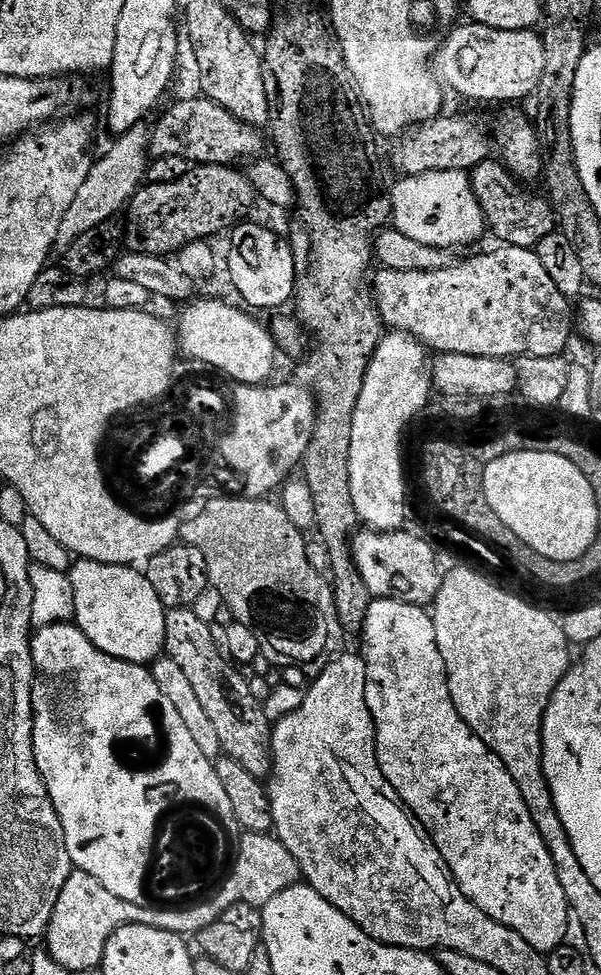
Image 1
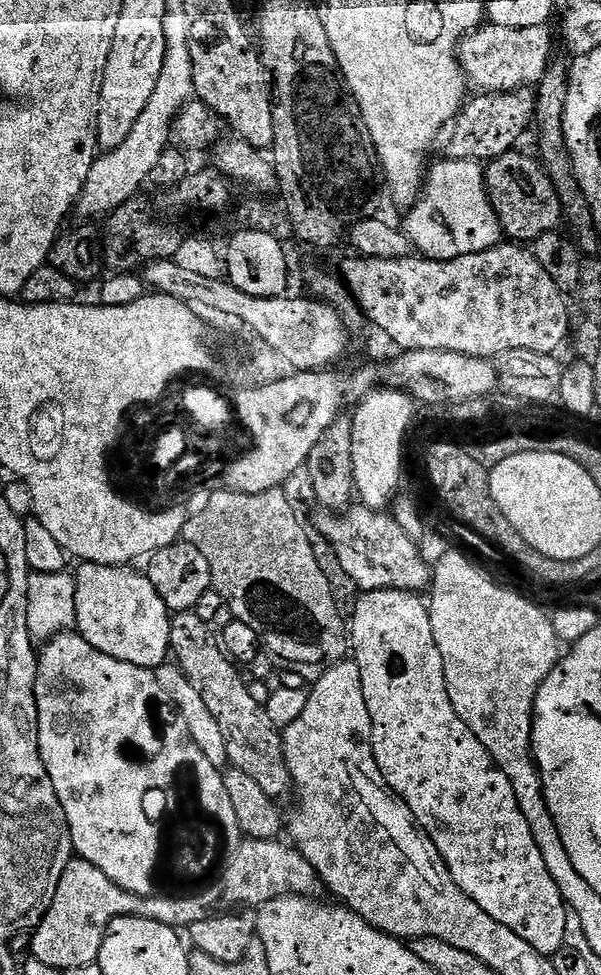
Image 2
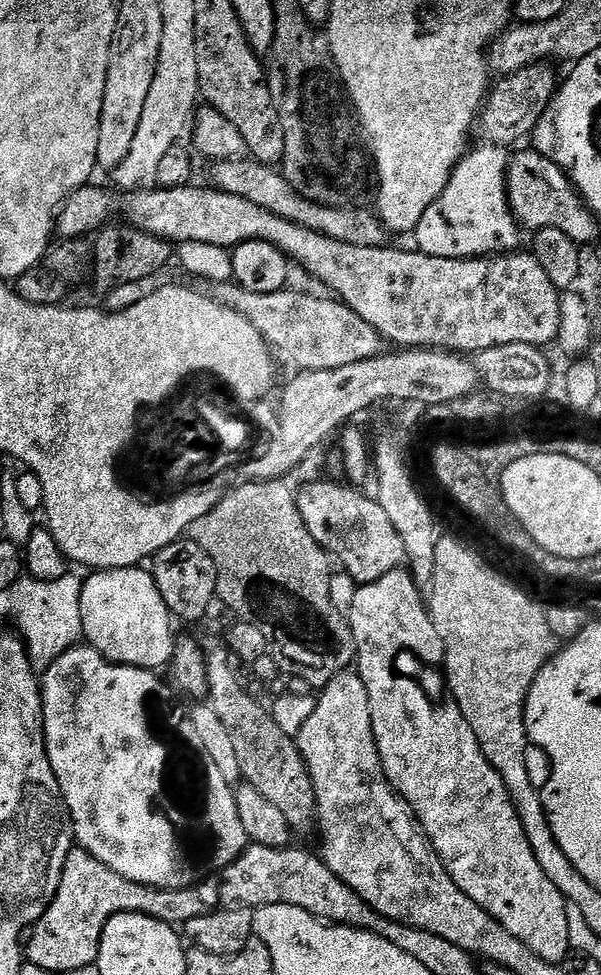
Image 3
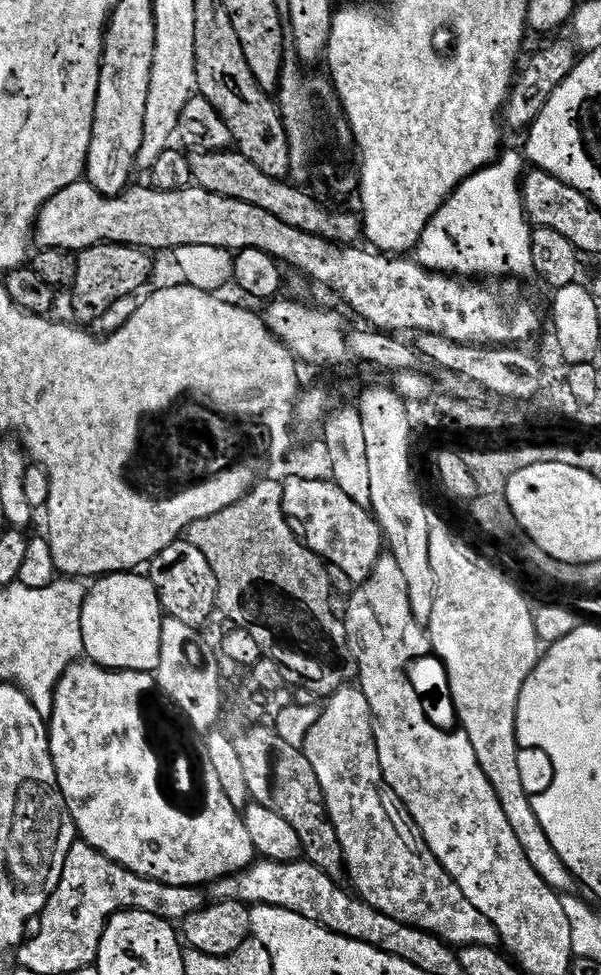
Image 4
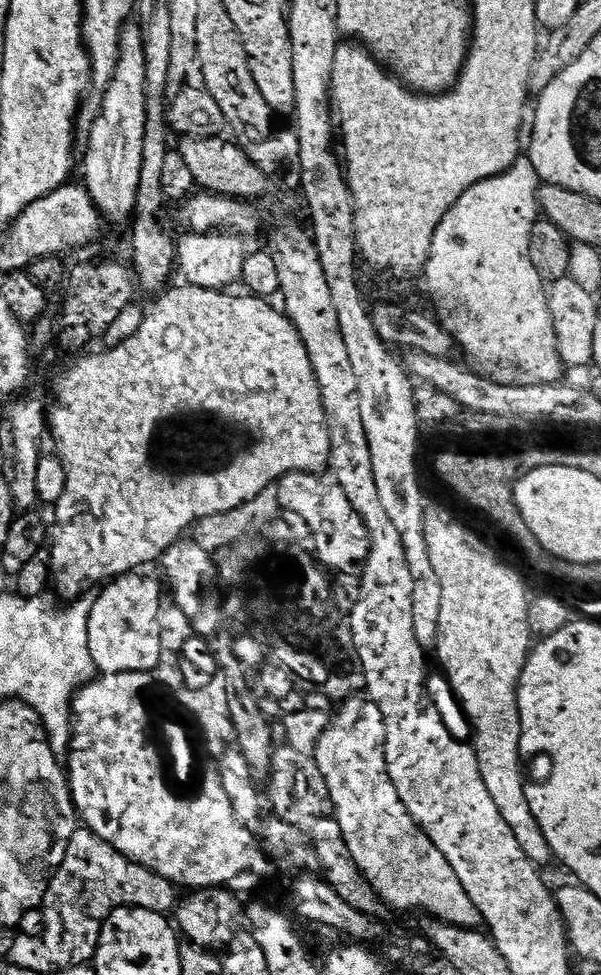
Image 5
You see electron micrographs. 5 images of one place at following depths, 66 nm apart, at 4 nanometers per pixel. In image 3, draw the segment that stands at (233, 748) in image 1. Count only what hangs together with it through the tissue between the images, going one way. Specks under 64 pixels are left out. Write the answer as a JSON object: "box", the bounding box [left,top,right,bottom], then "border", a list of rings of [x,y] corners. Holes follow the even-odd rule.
{"box":[203,639,318,833],"border":[[[218,639],[205,643],[203,649],[204,669],[208,675],[206,700],[214,714],[222,718],[222,726],[226,726],[230,734],[234,751],[238,753],[243,783],[254,786],[254,790],[258,790],[258,794],[262,794],[266,802],[271,802],[281,812],[293,833],[308,832],[311,828],[313,831],[318,824],[316,795],[308,768],[300,754],[300,747],[293,737],[282,732],[272,712],[267,707],[263,708],[244,689],[244,684],[236,673],[237,665],[227,647]]]}

